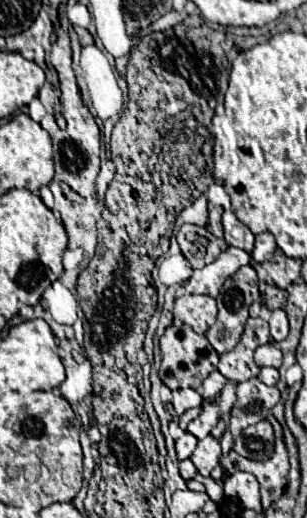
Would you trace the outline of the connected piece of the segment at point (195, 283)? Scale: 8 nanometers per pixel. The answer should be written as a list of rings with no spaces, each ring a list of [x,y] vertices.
[[[228,247],[220,253],[216,261],[210,265],[194,270],[194,275],[184,283],[186,293],[196,295],[210,295],[216,297],[220,293],[220,287],[228,277],[232,277],[240,267],[250,263],[250,253],[238,247]]]

